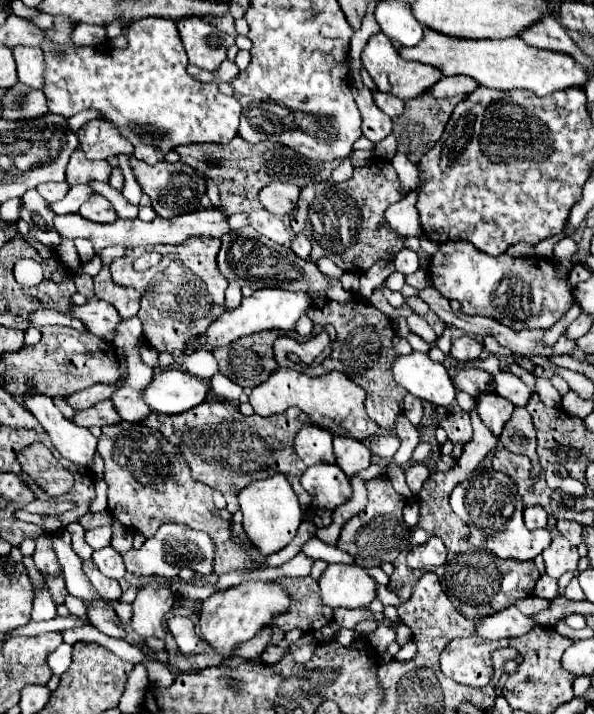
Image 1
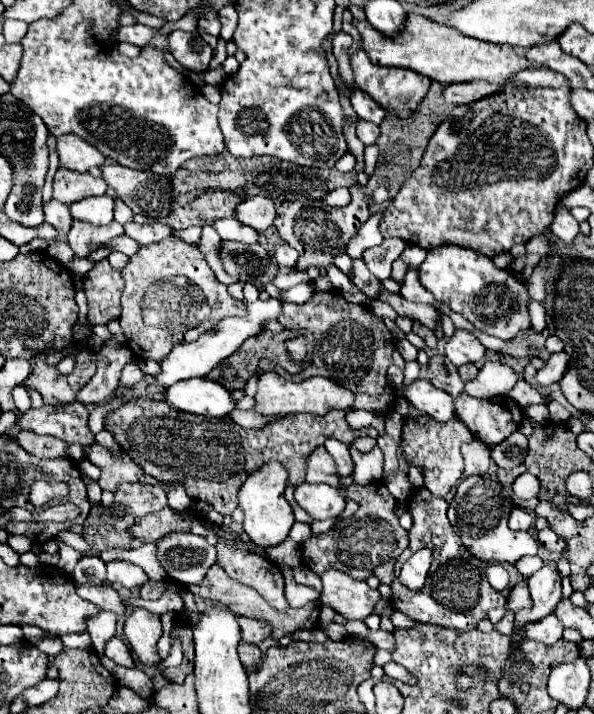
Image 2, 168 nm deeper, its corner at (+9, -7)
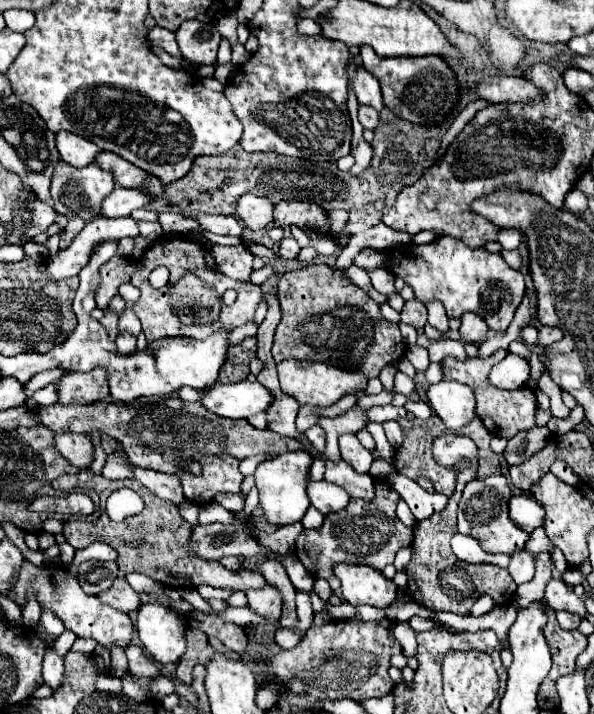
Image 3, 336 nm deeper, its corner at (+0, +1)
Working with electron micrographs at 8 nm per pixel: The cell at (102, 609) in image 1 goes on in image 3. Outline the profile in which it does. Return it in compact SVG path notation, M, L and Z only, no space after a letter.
M127 646L127 658L129 658L129 672L131 674L151 678L151 680L155 680L159 676L159 668L155 666L153 660L149 660L149 656L141 648Z

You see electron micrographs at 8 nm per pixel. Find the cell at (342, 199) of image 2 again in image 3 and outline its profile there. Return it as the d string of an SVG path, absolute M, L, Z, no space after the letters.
M335 210L330 214L332 224L325 232L328 235L340 235L349 220L349 213L344 210Z

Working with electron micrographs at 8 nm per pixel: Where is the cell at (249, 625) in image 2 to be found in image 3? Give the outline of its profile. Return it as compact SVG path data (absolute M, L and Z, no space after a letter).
M265 584L265 588L259 588L255 592L247 592L247 600L249 600L249 608L253 612L257 612L259 616L263 616L271 622L277 622L281 618L283 596L275 586Z

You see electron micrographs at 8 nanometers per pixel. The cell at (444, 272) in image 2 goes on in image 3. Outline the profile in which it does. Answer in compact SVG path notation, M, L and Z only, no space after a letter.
M453 236L437 238L431 244L407 244L383 252L387 256L387 268L393 272L393 276L411 286L419 302L441 302L449 318L475 312L489 324L491 330L505 332L525 294L521 272L507 266L499 254L489 254L483 248L471 250Z

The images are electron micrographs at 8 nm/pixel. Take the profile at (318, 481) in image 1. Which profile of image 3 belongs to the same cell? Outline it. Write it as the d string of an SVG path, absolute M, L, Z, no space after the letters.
M319 480L319 482L309 482L307 486L307 494L311 504L321 512L321 514L329 514L329 512L339 512L349 504L349 496L343 488L339 488L337 484L331 484L327 480Z

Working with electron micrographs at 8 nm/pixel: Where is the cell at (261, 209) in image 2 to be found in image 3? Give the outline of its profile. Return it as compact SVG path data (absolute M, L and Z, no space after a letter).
M243 194L237 202L237 218L251 230L263 230L273 222L273 204L255 194Z

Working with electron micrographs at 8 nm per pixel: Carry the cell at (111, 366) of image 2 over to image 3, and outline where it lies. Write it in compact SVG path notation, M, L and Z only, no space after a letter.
M129 332L119 334L117 340L115 340L119 352L123 352L123 354L125 354L125 352L135 352L135 342L137 342L137 338L135 338L133 334L129 334Z

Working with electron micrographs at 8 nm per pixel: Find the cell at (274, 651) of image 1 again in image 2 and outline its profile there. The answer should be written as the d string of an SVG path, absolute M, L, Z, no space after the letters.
M240 644L238 648L238 654L240 654L240 660L246 668L252 668L252 666L258 666L262 662L262 652L258 646L248 646L248 644Z

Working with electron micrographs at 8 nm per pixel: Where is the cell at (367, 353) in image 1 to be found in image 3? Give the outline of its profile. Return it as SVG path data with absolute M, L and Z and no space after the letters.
M307 264L301 270L283 274L279 278L277 296L283 318L275 330L271 348L275 362L287 358L327 362L375 378L389 362L403 358L407 350L399 326L387 322L379 306L361 288L353 286L339 270L333 270L327 264Z

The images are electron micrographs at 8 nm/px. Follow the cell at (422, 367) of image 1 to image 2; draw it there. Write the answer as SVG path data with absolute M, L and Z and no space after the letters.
M414 380L402 390L402 396L420 412L426 412L428 416L436 418L438 422L446 422L454 416L454 402L444 392L438 390L428 380Z

